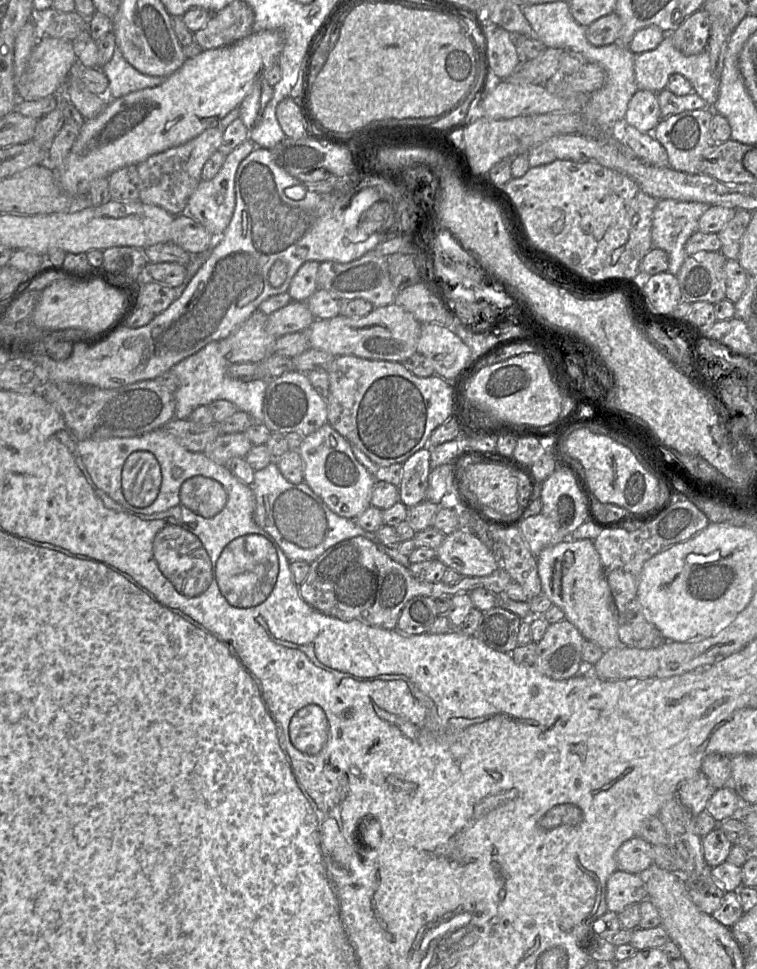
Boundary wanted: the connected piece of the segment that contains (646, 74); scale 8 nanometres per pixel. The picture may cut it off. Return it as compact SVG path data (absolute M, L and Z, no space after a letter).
M666 33L662 42L655 49L635 55L634 72L638 90L659 93L666 89L669 76L679 73L688 79L693 91L707 103L707 108L712 108L719 97L720 81L712 72L707 48L696 55L685 55L673 46L670 34Z

